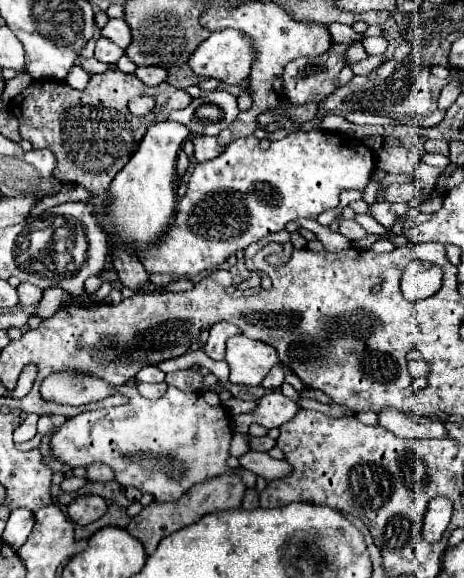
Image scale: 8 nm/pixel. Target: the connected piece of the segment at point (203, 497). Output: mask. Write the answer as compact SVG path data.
M220 475L214 479L208 479L196 487L192 487L188 493L184 493L184 497L176 503L150 503L148 507L144 507L136 517L132 517L132 521L128 523L126 531L136 537L142 545L146 555L152 555L154 549L158 547L158 543L168 537L170 533L176 533L182 527L188 527L196 521L200 521L204 515L208 513L216 513L216 511L224 511L224 509L238 509L242 503L242 495L244 495L246 487L244 483L236 477L236 475Z

